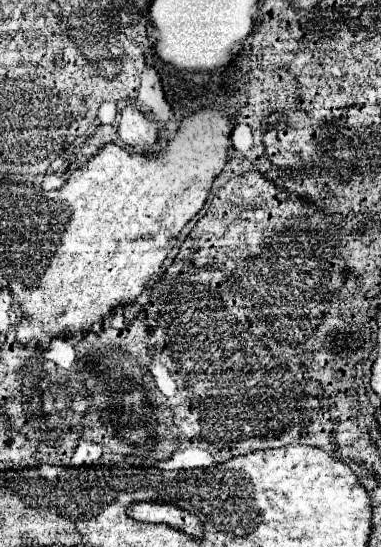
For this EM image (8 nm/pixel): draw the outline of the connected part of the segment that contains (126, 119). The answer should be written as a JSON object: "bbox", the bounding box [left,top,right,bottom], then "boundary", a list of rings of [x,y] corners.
{"bbox":[118,106,158,150],"boundary":[[[126,106],[118,124],[118,136],[126,146],[134,150],[150,150],[152,146],[156,146],[158,128],[154,122],[146,120],[134,106]]]}

